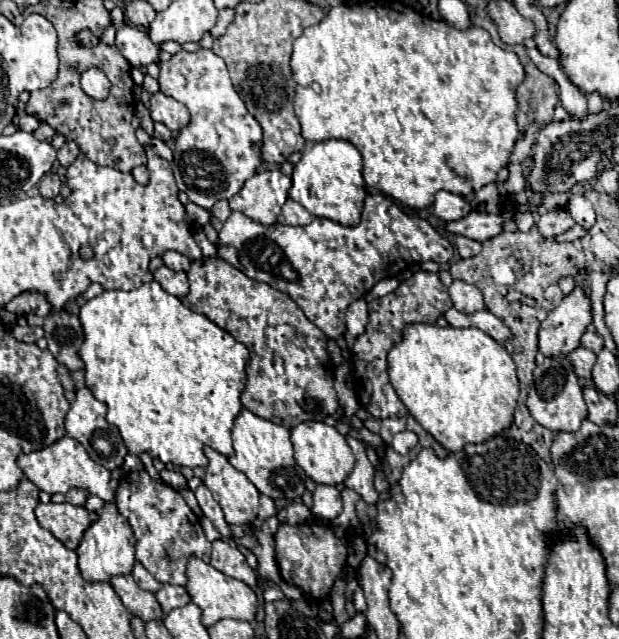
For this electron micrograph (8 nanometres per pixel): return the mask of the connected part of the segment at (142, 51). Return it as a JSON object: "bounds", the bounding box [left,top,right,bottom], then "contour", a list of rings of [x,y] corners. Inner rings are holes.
{"bounds":[116,26,160,68],"contour":[[[122,26],[116,32],[116,46],[120,54],[136,68],[148,66],[148,64],[160,64],[160,48],[148,38],[148,34],[142,28],[136,26]]]}

